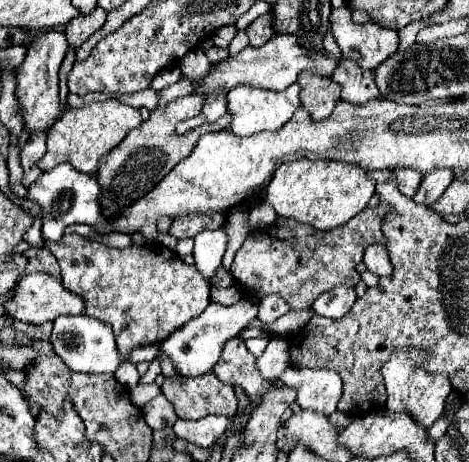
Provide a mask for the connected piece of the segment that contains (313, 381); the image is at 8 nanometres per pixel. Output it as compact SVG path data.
M288 367L280 381L296 389L296 403L302 409L332 415L342 397L342 379L332 369L300 369Z

